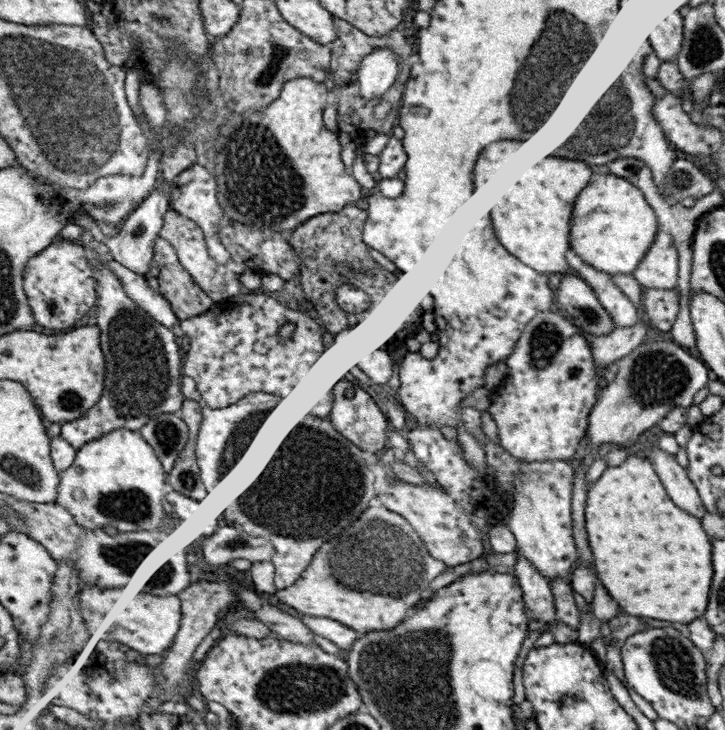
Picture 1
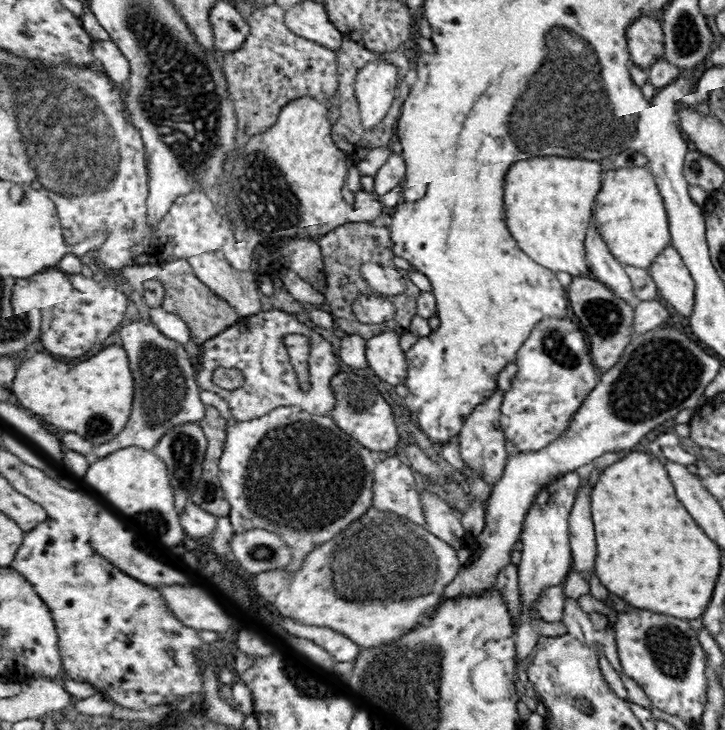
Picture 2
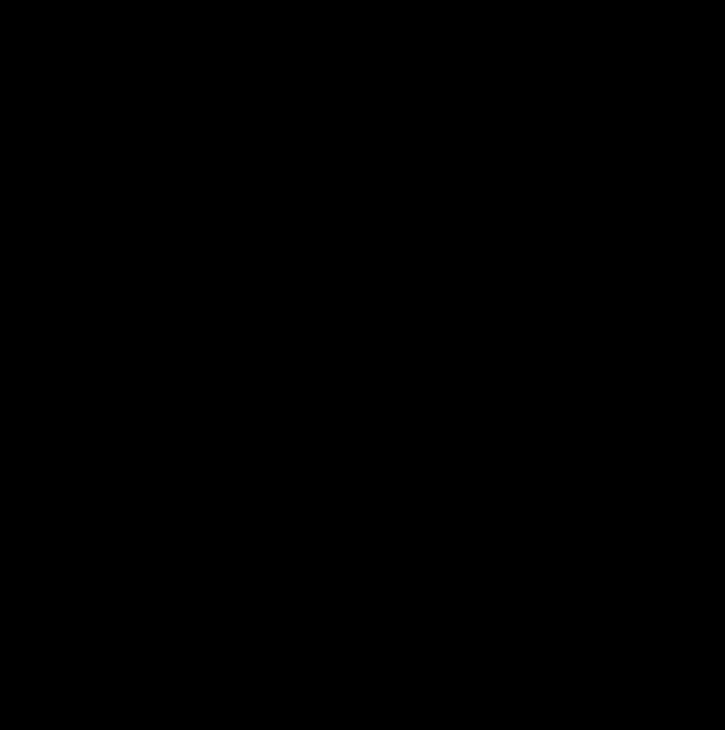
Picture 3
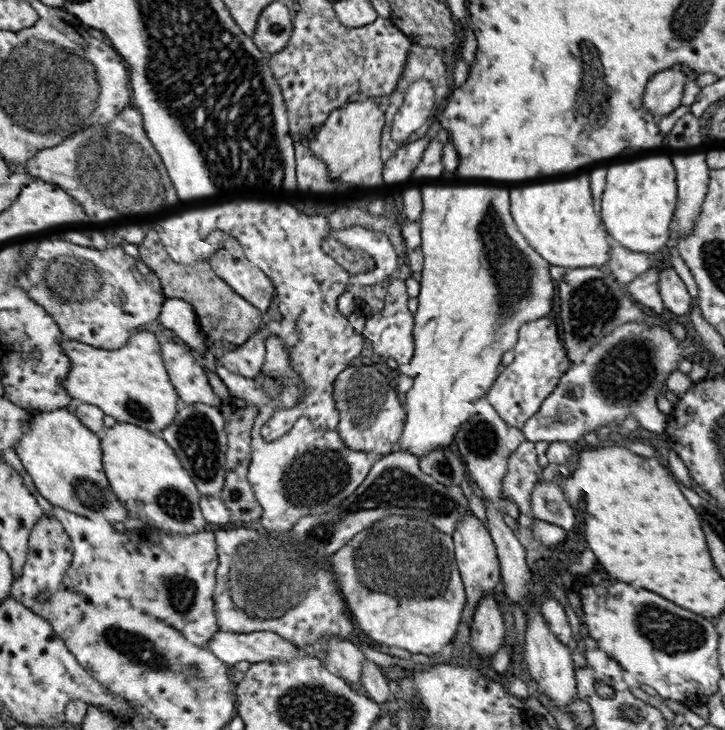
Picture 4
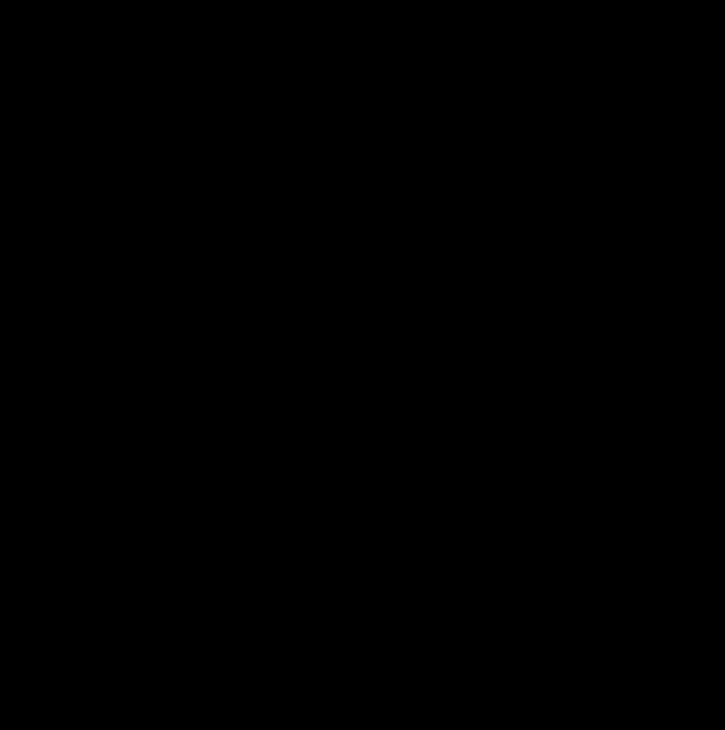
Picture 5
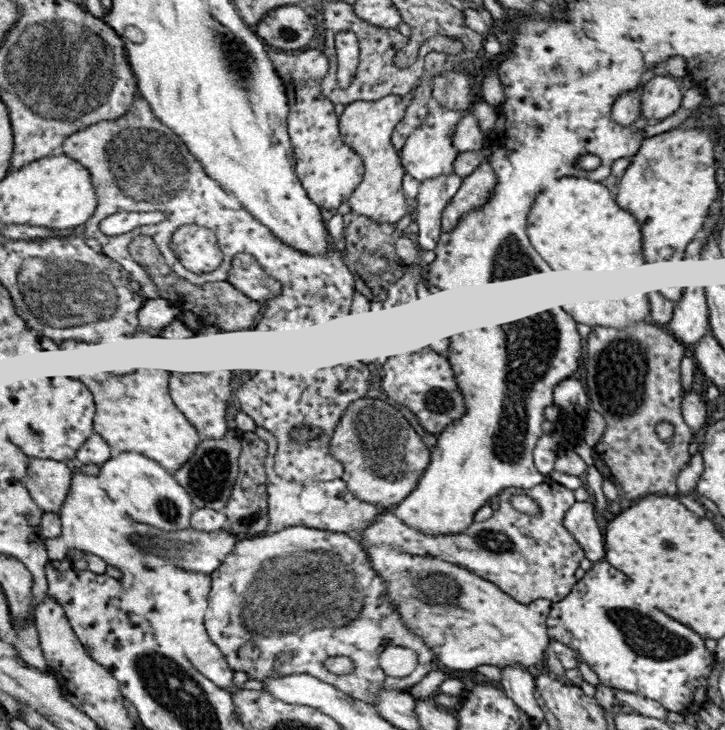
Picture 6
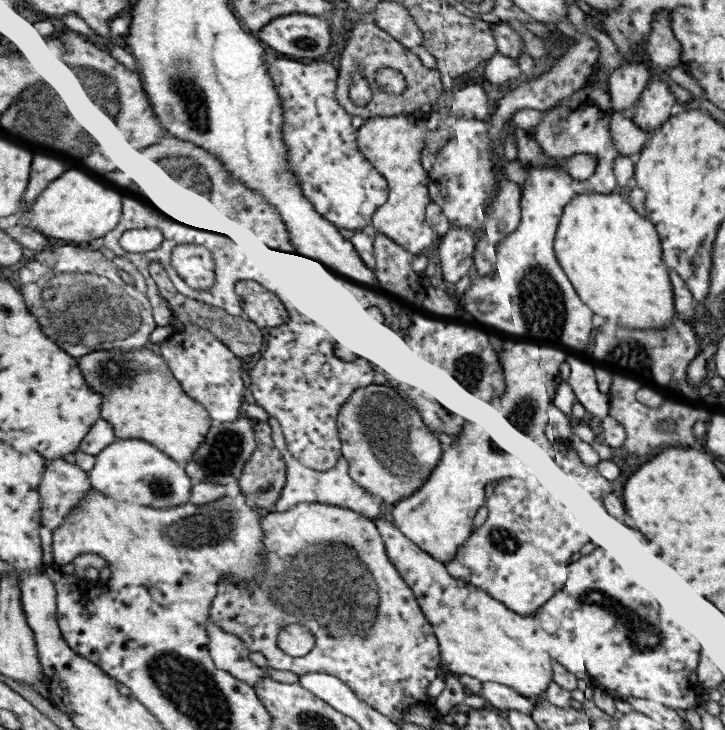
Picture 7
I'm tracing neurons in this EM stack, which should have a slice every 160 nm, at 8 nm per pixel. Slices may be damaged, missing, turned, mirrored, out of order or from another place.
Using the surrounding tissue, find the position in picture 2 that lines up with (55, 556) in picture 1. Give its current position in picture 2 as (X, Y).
(84, 540)

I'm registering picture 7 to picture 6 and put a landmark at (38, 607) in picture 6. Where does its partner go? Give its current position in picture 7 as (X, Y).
(24, 606)

